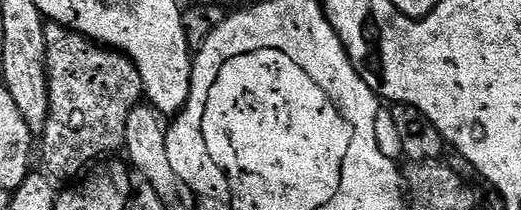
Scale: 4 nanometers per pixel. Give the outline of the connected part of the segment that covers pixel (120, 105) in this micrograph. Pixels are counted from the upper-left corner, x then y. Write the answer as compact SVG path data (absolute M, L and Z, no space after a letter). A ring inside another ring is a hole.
M52 22L45 26L45 69L49 83L49 113L45 129L39 134L39 156L41 152L44 171L54 181L69 182L80 177L94 162L124 149L127 118L131 110L142 103L145 87L139 70L125 53L114 52L112 48L96 44L70 28Z

